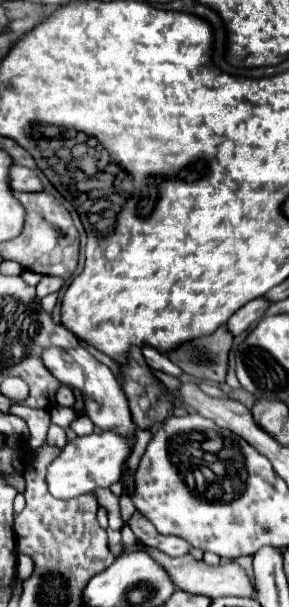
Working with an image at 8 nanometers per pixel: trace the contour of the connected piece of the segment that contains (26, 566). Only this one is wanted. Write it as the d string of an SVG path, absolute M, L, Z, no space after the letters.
M18 554L18 562L16 562L16 572L18 572L18 578L20 580L28 580L28 576L32 576L32 560L24 554Z

